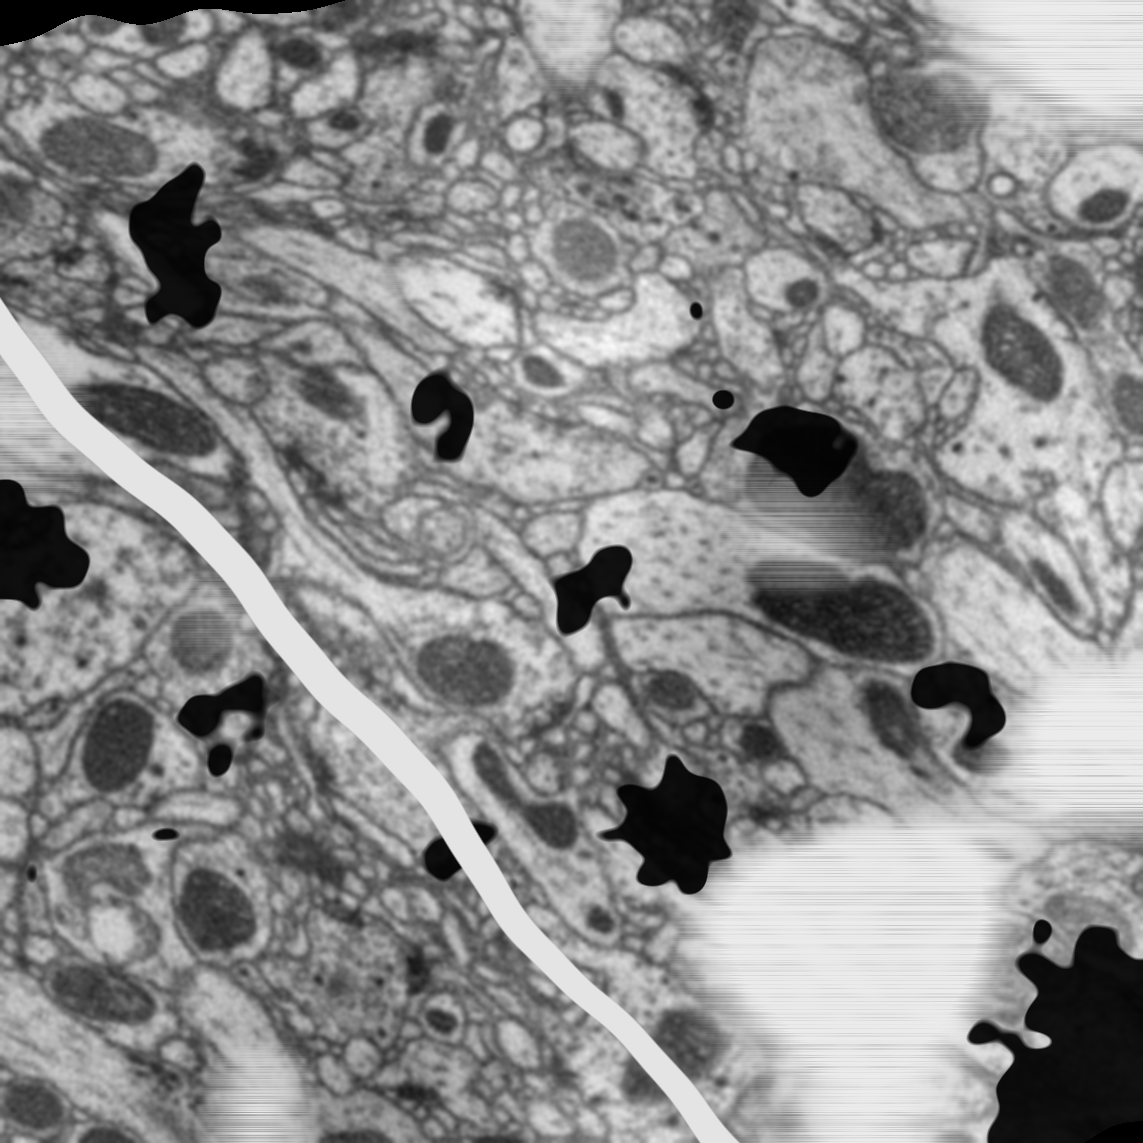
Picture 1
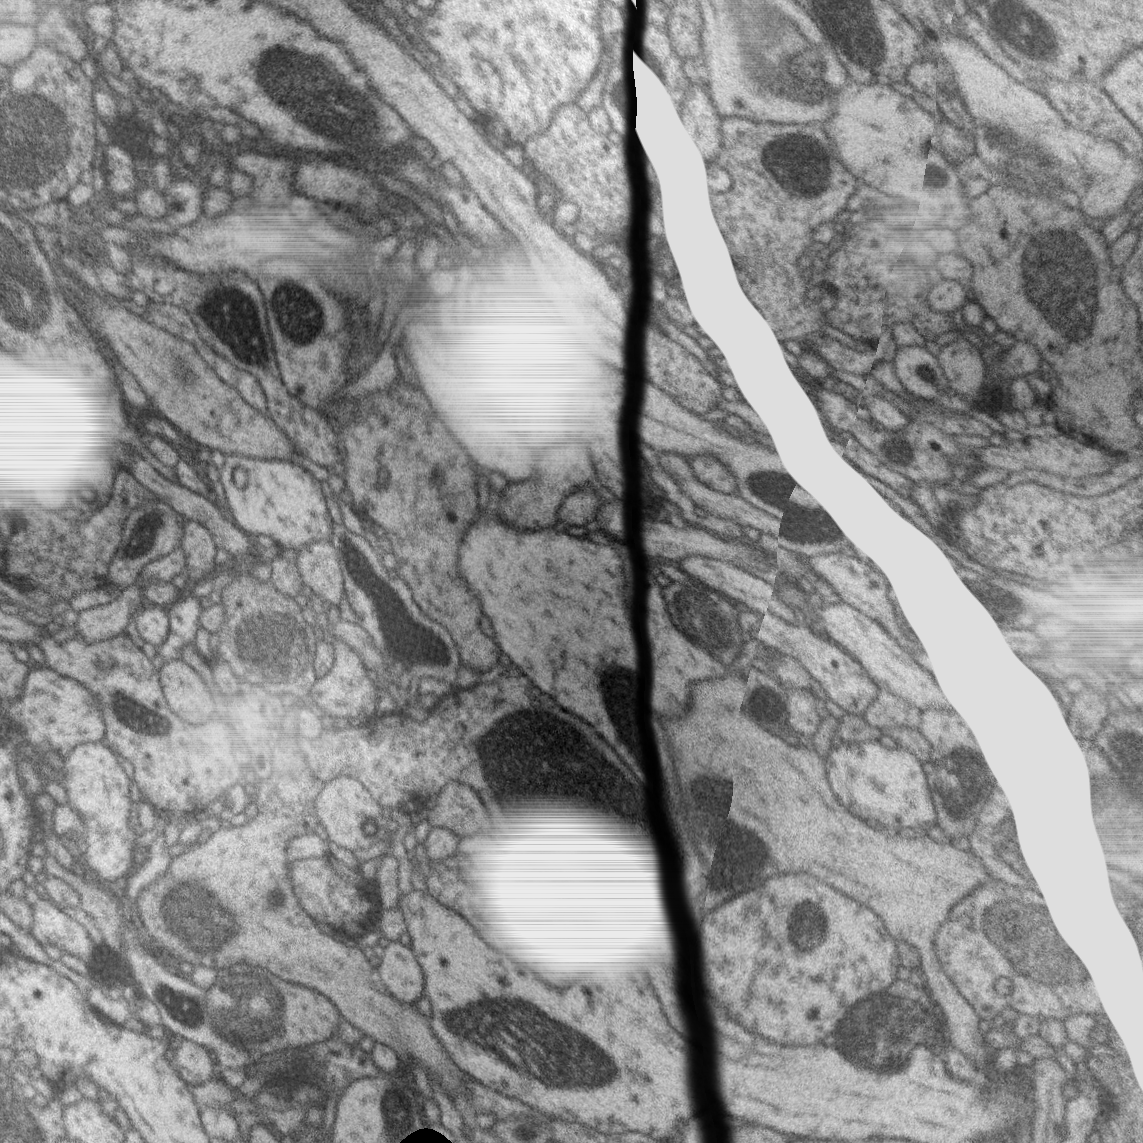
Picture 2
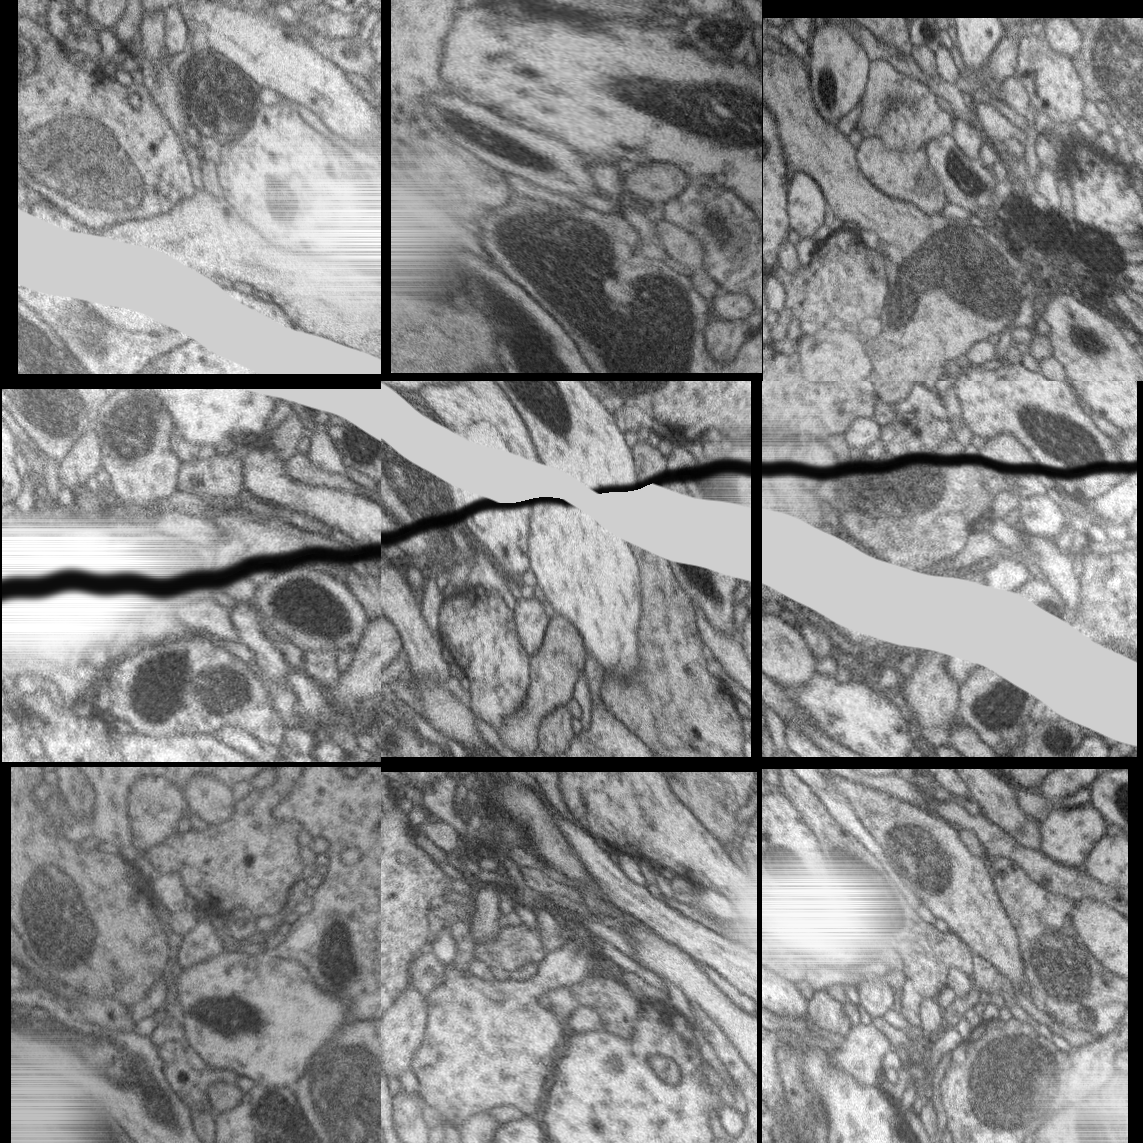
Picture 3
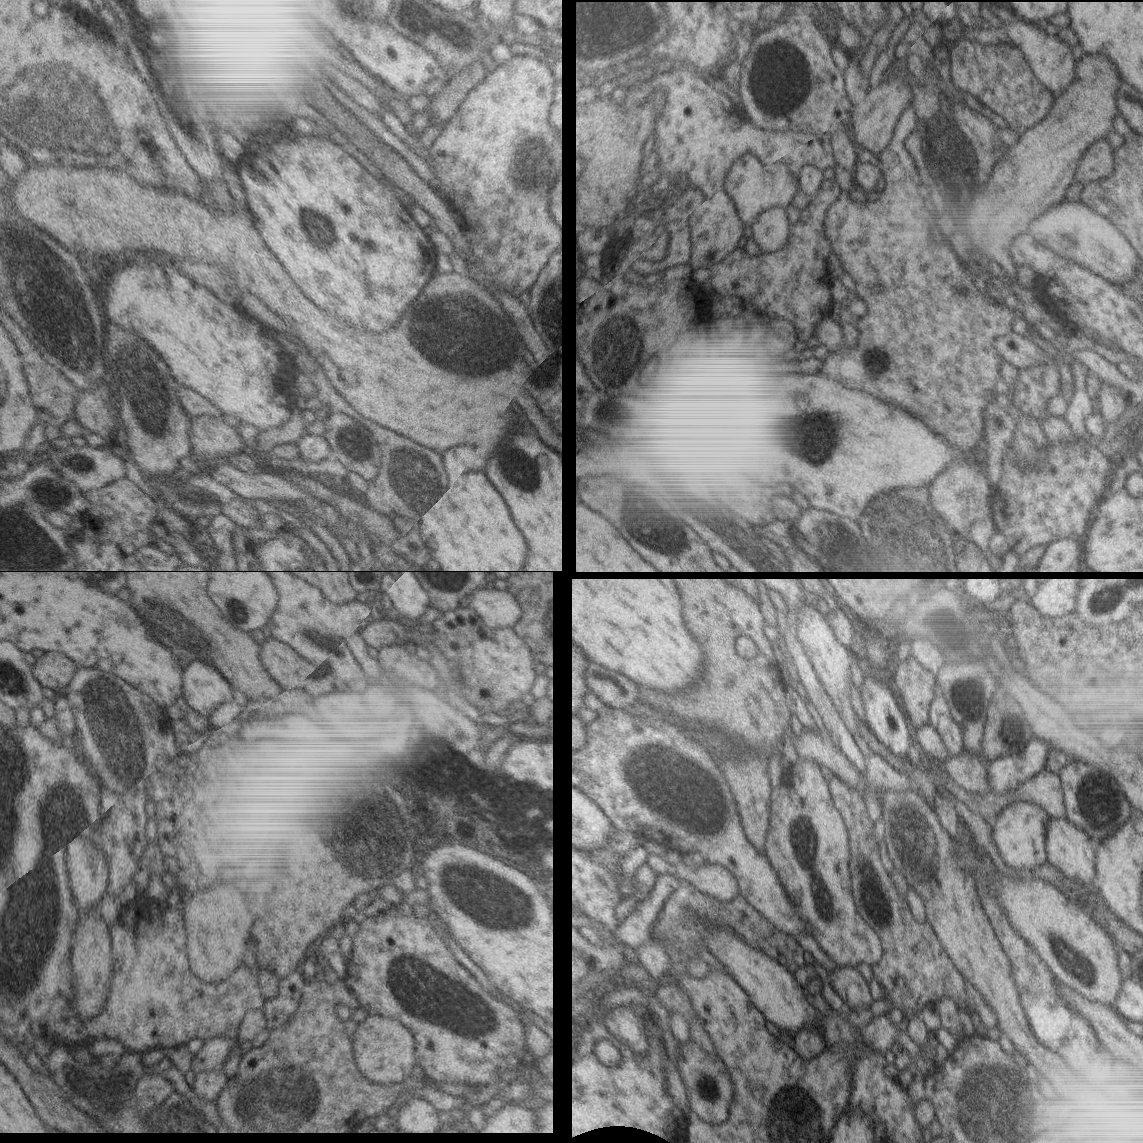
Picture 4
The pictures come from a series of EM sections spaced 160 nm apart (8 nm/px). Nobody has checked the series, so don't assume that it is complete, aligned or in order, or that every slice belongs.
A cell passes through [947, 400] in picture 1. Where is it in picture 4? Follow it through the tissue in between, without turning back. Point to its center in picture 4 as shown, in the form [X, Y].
[53, 669]

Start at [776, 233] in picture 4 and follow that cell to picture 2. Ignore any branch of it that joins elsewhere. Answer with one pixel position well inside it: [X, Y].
[920, 372]

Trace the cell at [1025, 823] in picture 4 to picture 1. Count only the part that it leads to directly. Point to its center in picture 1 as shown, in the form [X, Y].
[243, 75]

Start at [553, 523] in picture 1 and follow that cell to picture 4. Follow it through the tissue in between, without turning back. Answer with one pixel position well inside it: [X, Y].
[1035, 173]

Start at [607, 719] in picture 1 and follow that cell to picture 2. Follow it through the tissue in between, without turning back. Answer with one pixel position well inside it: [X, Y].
[847, 683]

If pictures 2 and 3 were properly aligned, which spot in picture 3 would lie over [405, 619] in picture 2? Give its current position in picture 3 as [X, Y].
[710, 492]

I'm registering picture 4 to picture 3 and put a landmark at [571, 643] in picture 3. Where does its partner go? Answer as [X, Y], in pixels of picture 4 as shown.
[1117, 65]

